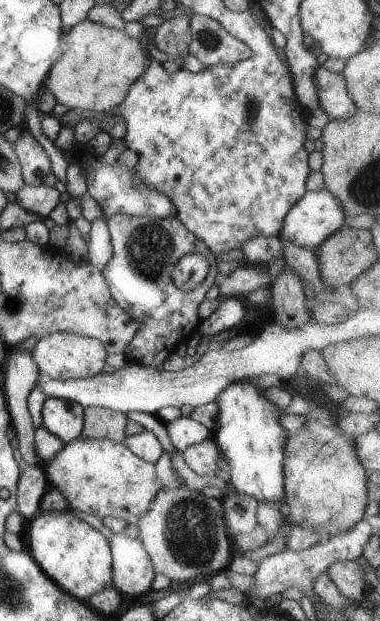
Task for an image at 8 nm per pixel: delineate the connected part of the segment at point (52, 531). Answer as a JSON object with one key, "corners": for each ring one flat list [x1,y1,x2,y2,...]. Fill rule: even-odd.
{"corners":[[74,511,40,512,25,523,23,533,27,551,37,565,71,597,87,603,97,592,115,588,112,576,112,551,105,535,77,518]]}

